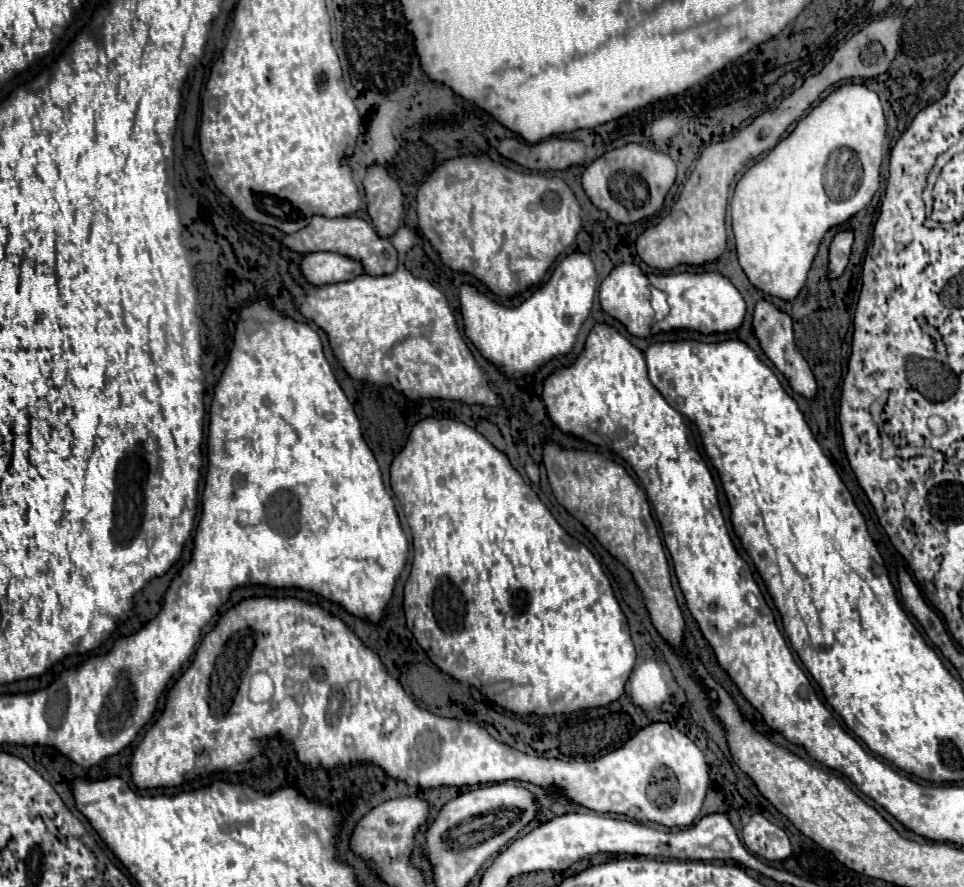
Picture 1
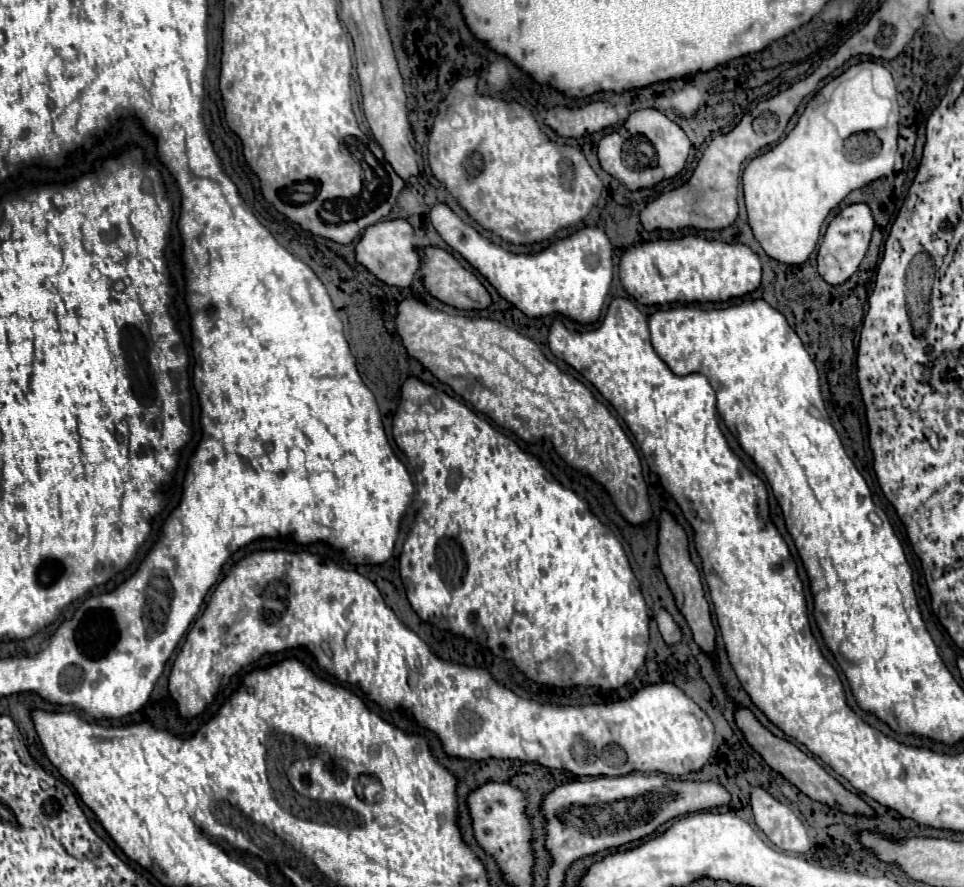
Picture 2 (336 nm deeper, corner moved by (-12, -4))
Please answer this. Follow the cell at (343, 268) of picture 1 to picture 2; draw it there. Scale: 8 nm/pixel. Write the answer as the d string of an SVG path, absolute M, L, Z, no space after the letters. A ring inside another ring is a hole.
M392 219L392 221L380 221L366 229L366 233L356 245L356 259L384 283L394 287L410 287L414 275L420 269L418 249L420 245L416 243L412 223L406 219Z

